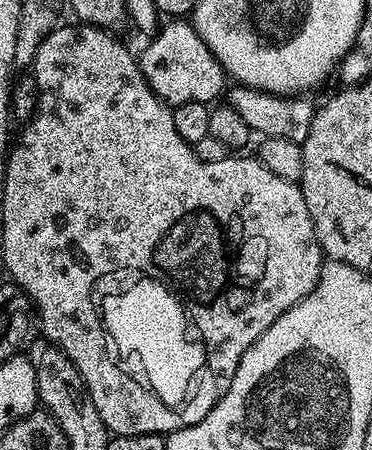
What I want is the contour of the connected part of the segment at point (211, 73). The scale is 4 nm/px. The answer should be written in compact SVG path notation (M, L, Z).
M172 20L166 23L152 37L152 42L139 53L138 61L141 66L141 73L149 88L168 105L183 104L184 102L200 102L207 106L215 103L214 98L218 97L228 84L228 77L222 68L222 64L215 58L203 39L196 34L193 25L186 20Z

